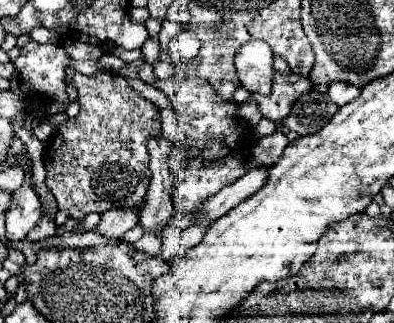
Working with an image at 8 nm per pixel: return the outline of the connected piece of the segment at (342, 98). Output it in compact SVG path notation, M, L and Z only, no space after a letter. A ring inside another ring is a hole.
M332 82L330 88L328 88L328 94L338 106L344 106L344 104L352 102L360 94L360 88L352 86L348 82Z

